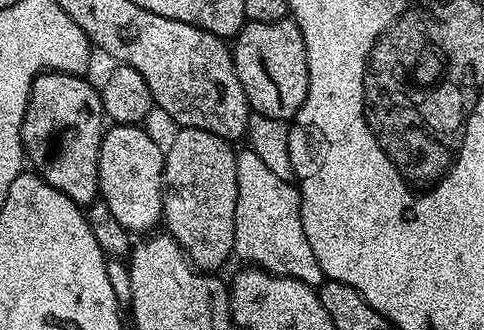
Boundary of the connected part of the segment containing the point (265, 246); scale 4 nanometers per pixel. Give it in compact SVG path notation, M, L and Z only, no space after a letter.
M243 148L236 154L236 176L238 177L238 201L235 202L235 231L233 252L246 259L245 262L268 271L274 275L288 276L300 280L304 284L318 287L324 282L324 274L310 241L306 238L305 229L302 228L300 190L293 182L286 182L282 177L277 177L258 158L252 150Z

